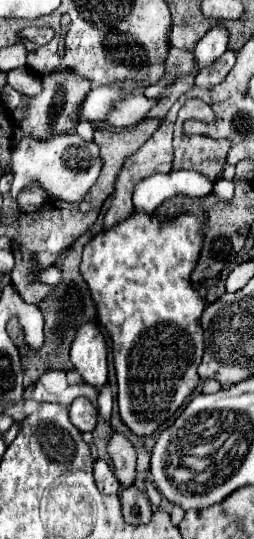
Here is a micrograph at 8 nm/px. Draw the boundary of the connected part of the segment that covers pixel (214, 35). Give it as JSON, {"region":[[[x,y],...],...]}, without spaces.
{"region":[[[220,24],[212,26],[200,38],[200,42],[196,44],[196,50],[194,50],[194,58],[198,60],[200,68],[210,66],[218,56],[222,56],[228,50],[228,38],[230,38],[230,32]]]}

